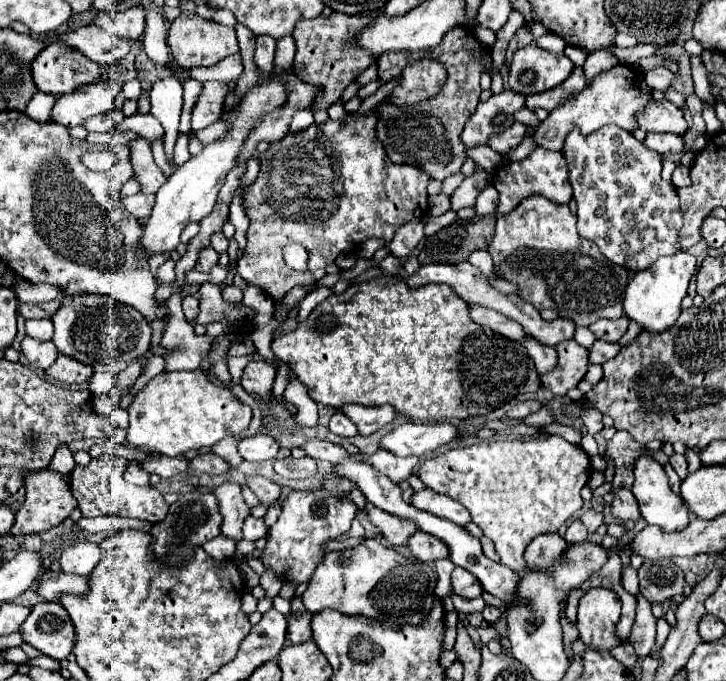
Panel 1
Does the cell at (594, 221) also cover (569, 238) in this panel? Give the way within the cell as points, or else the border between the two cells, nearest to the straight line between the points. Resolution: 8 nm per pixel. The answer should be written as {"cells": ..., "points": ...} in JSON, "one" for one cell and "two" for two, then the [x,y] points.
{"cells":"two","points":[[576,215],[577,229],[580,236],[595,242],[600,252],[611,263],[626,268],[630,273]]}

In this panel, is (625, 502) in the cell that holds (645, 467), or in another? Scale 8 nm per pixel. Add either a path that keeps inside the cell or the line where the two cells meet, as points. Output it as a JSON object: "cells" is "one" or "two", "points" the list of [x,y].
{"cells":"two","points":[[632,489],[632,492],[634,493],[634,496],[636,497],[636,500],[639,504],[642,519]]}

